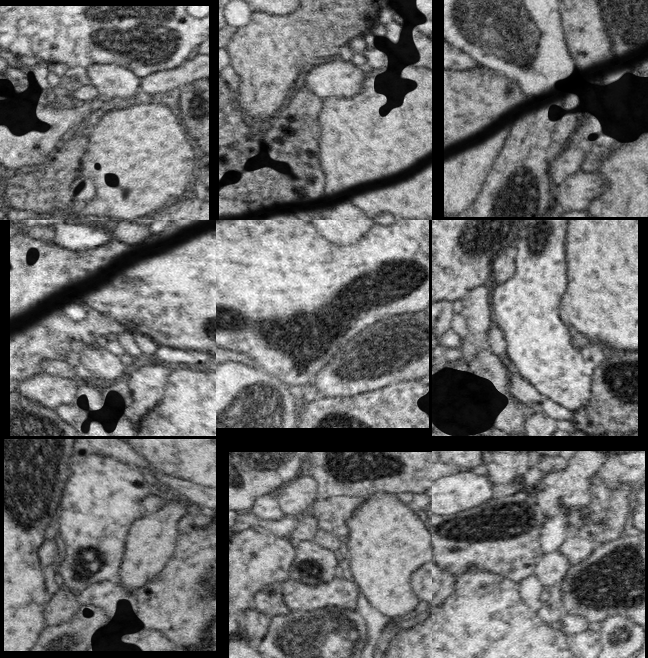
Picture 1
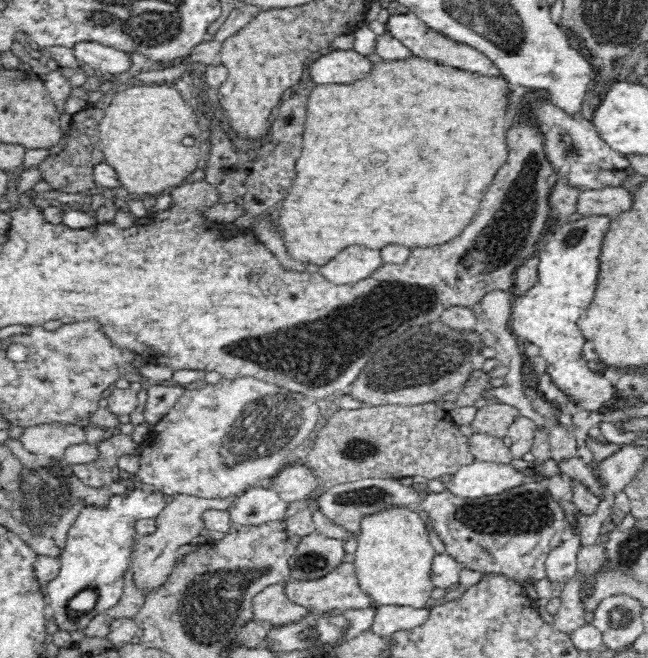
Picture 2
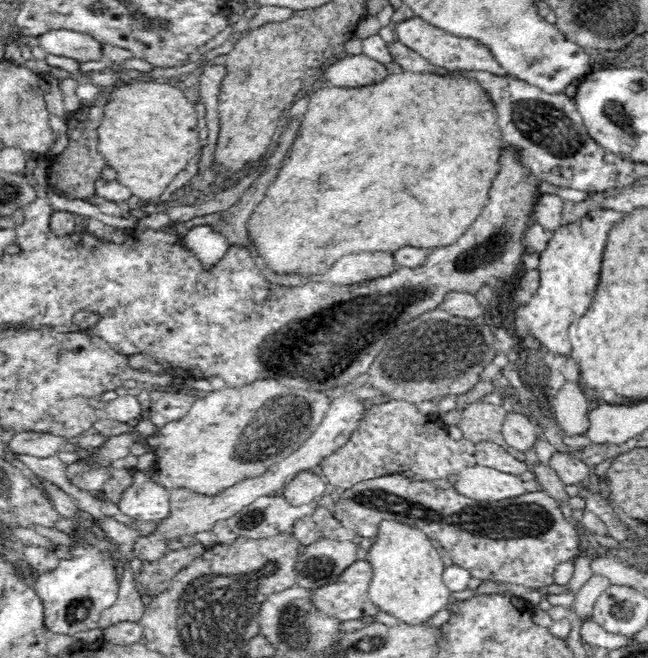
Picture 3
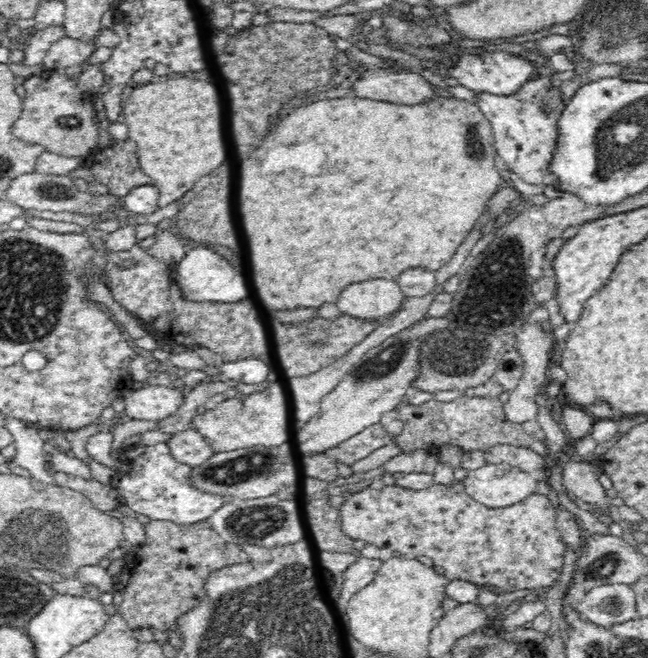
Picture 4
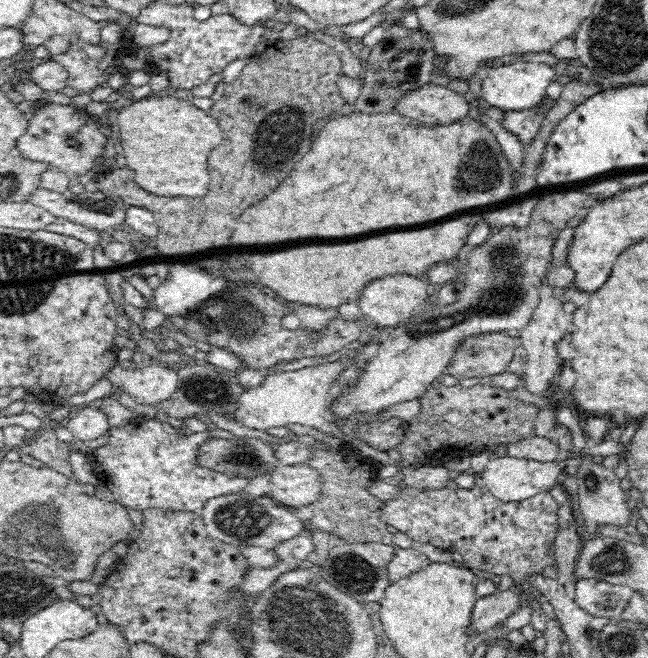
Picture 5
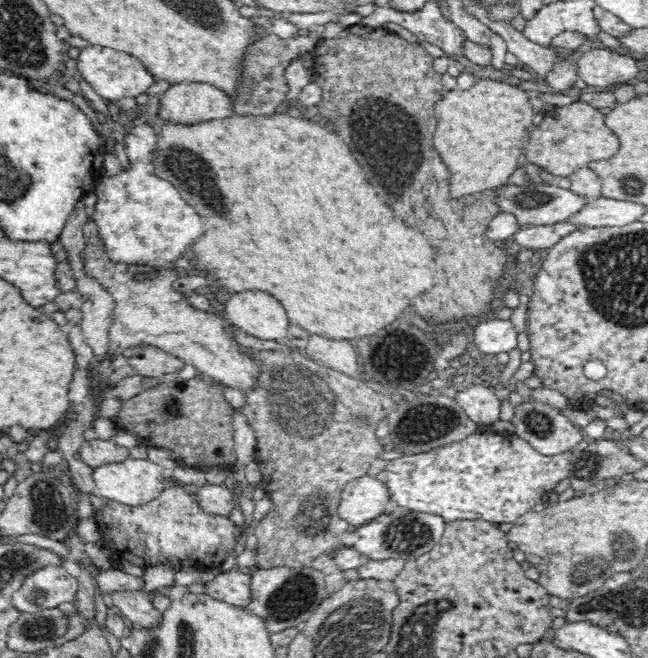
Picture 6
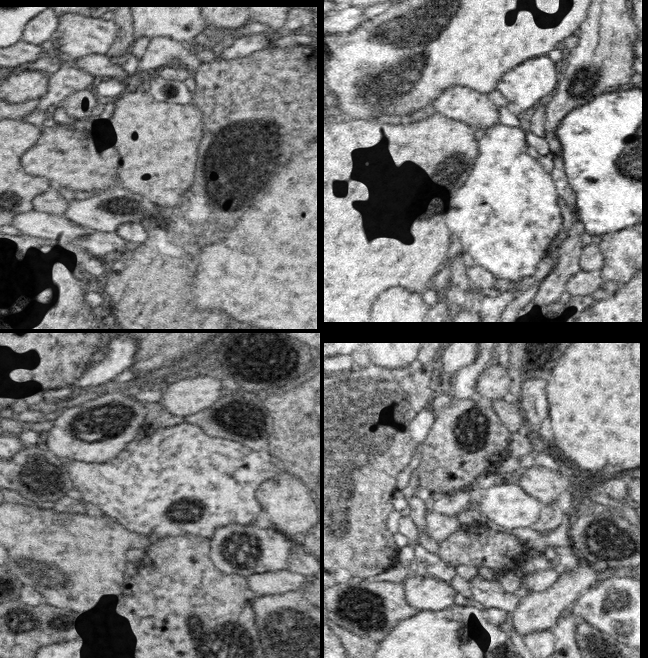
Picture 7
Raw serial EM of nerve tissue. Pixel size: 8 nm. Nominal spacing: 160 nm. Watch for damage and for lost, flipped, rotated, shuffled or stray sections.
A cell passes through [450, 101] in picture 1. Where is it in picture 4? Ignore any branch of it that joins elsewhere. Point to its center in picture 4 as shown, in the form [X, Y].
[319, 208]

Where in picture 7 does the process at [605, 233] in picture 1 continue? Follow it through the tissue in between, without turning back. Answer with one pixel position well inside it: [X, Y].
[624, 390]

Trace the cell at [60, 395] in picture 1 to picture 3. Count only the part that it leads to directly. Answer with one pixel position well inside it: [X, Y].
[42, 445]

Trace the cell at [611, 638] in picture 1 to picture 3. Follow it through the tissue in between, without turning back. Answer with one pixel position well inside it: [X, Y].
[619, 610]

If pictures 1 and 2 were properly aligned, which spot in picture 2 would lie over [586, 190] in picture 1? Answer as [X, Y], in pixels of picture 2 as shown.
[591, 204]

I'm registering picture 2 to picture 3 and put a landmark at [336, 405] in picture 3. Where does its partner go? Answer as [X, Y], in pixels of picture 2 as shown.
[334, 406]

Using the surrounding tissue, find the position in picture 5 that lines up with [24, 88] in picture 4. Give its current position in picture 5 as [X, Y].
[20, 106]

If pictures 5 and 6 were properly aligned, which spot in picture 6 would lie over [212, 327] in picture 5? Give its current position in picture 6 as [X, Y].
[433, 360]

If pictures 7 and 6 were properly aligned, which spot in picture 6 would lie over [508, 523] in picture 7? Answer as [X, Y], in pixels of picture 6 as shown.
[135, 500]

